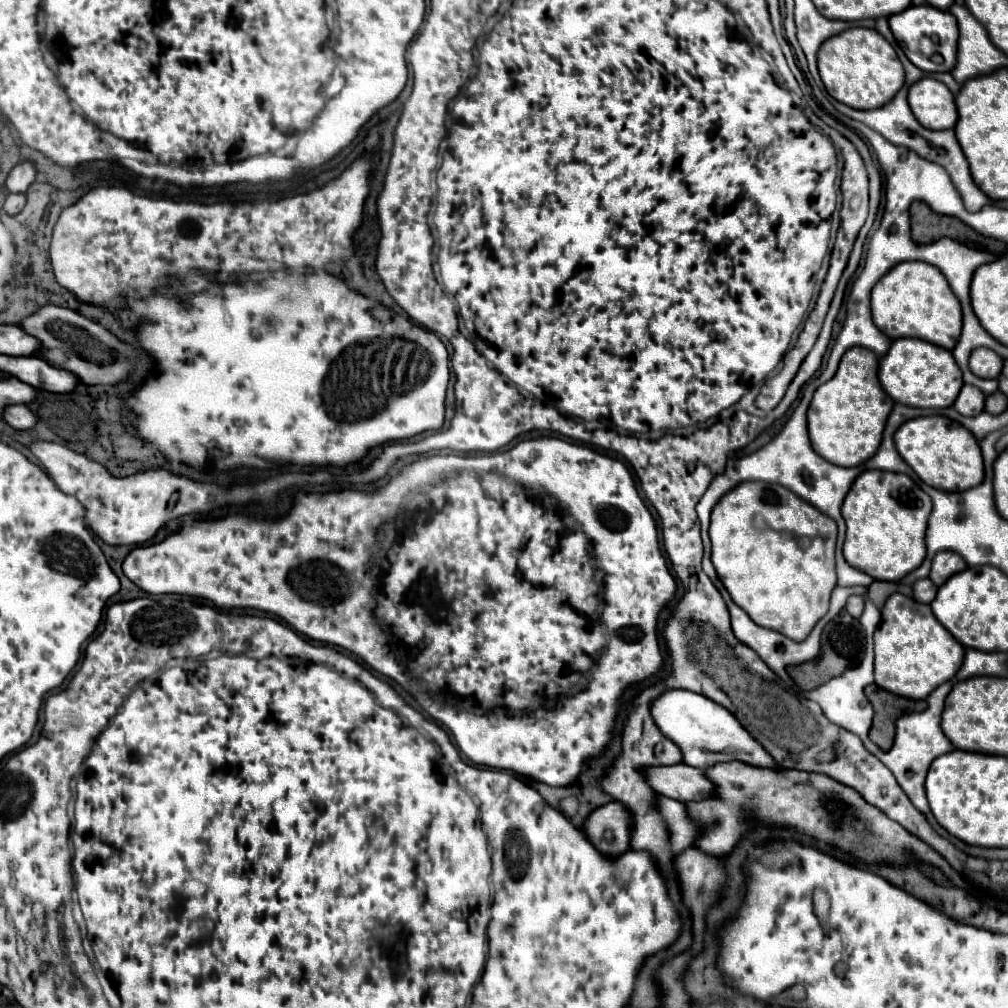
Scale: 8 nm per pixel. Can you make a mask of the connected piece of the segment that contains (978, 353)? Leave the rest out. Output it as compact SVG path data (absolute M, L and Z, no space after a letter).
M987 347L975 349L969 357L969 369L977 375L977 377L987 377L987 379L997 379L1001 369L1003 369L1003 359L993 353Z

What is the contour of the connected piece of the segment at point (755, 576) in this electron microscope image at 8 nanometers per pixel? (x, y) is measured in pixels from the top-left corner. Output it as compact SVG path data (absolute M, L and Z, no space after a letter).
M739 483L725 493L711 511L709 527L713 553L711 561L715 571L729 591L731 599L757 623L767 629L779 631L793 641L805 639L813 625L827 613L829 595L835 587L835 541L837 525L819 509L801 501L795 493L781 485L771 483Z

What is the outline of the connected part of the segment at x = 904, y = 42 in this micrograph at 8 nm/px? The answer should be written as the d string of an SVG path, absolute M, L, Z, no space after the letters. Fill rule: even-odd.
M911 5L905 11L891 15L889 25L899 47L905 51L907 59L913 65L917 65L921 71L937 73L937 71L951 71L955 67L959 29L957 29L957 19L949 11L939 11L933 9L931 5L919 5L919 7ZM933 53L939 53L943 57L943 63L935 63Z

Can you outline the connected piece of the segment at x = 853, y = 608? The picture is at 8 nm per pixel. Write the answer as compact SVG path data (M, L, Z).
M853 595L853 597L849 597L849 599L847 599L847 607L845 607L845 609L849 611L849 615L851 615L851 617L861 617L863 607L865 607L865 599L863 599L863 597Z

